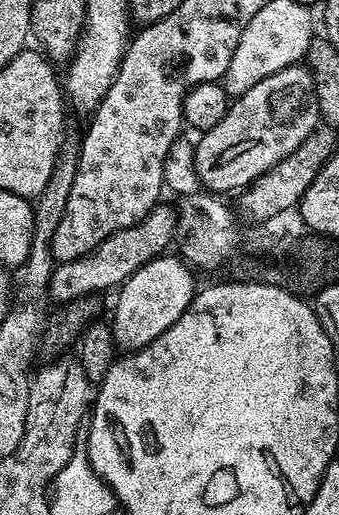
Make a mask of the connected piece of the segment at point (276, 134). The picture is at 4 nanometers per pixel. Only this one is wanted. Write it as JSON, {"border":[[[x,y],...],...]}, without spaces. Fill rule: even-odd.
{"border":[[[301,64],[283,68],[267,76],[242,95],[234,97],[230,101],[229,110],[223,116],[223,120],[219,120],[215,128],[204,131],[198,137],[201,139],[196,139],[193,148],[193,167],[197,178],[206,191],[217,196],[228,195],[228,190],[244,191],[252,186],[256,178],[266,174],[271,167],[293,154],[306,139],[312,137],[317,128],[315,126],[317,122],[320,123],[320,120],[312,72]]]}

